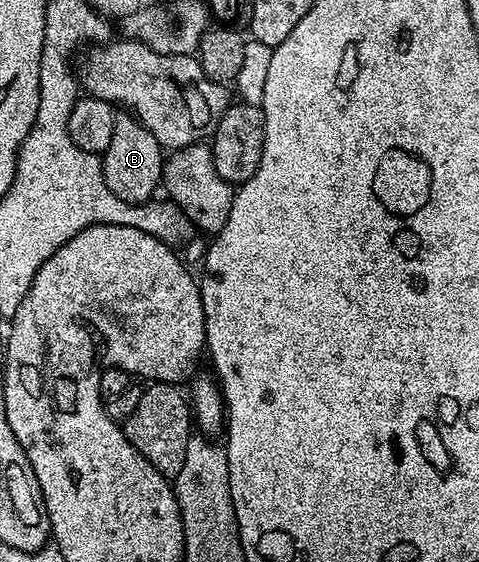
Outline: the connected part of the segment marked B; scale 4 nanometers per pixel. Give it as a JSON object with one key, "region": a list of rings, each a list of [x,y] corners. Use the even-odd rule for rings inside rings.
{"region":[[[130,114],[116,115],[113,138],[109,138],[109,146],[102,152],[101,159],[105,186],[108,192],[115,195],[116,200],[124,200],[126,204],[143,204],[158,193],[155,191],[160,191],[165,149],[134,116]]]}

